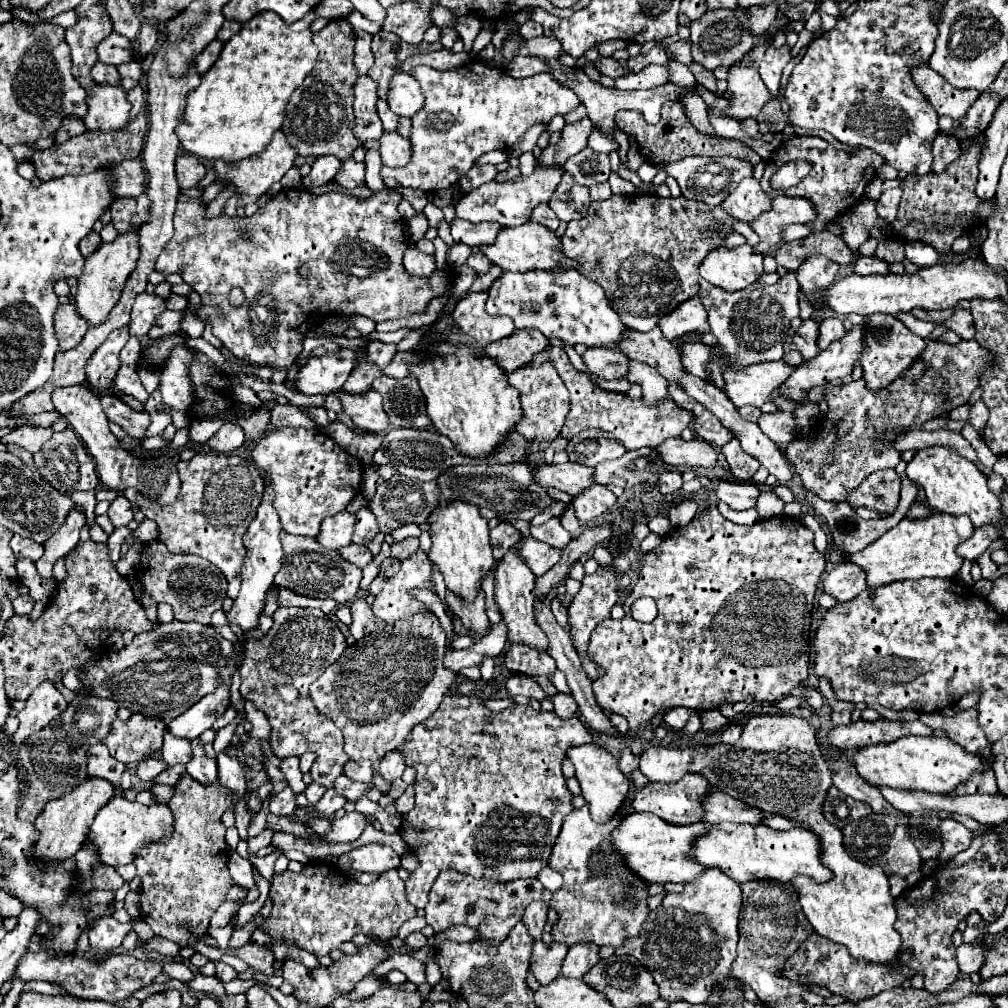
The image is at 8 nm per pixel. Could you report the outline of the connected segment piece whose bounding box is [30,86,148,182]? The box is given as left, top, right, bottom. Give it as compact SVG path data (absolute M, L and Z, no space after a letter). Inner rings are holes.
M142 86L132 88L126 94L126 100L132 104L130 108L130 120L128 126L122 130L114 130L114 132L84 132L80 136L74 136L70 140L66 140L64 144L58 144L50 150L36 150L34 156L30 158L30 162L36 168L36 176L40 178L40 182L48 182L54 178L62 178L66 174L88 174L92 170L98 170L100 166L108 166L108 164L118 164L122 160L130 160L130 158L138 158L144 146L146 132L148 132L148 122L146 122L146 100L144 100L144 90Z

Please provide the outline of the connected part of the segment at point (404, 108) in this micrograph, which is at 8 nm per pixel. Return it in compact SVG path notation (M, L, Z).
M394 74L388 88L388 106L398 116L412 118L420 106L424 104L424 98L420 94L420 86L416 86L414 78L410 74Z

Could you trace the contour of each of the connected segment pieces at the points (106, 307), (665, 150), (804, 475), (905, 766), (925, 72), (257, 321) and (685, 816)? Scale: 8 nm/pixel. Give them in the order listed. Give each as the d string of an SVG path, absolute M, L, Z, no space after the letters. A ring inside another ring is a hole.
M124 234L124 238L116 238L112 244L102 244L94 254L90 254L84 262L84 272L78 278L78 290L74 294L76 312L88 322L88 326L98 326L106 320L110 310L116 306L122 288L136 266L140 248L138 248L138 234Z
M666 102L662 106L662 118L658 124L648 124L640 112L636 110L620 110L616 112L616 126L620 130L624 130L626 134L632 134L638 142L640 154L650 162L650 164L670 164L670 162L678 162L680 158L686 156L732 156L732 158L744 158L748 162L752 162L752 166L756 166L760 162L760 156L750 150L748 146L740 144L740 142L728 142L728 140L718 140L718 138L708 138L702 136L692 124L690 120L684 116L684 108L680 102Z
M962 340L952 346L928 342L920 354L920 362L924 362L926 368L920 380L908 380L906 372L902 372L896 382L890 382L880 392L870 392L864 378L832 388L824 396L828 414L822 422L818 426L814 424L808 434L788 442L786 458L790 466L800 476L802 486L820 500L844 502L848 492L858 488L872 472L896 468L900 458L896 458L898 452L892 448L892 442L896 442L898 436L966 404L978 386L980 370L984 370L990 360L992 354L982 350L976 340Z
M904 736L890 744L874 744L854 750L854 766L870 786L948 794L960 782L966 782L972 772L980 770L980 758L976 758L976 754L968 754L962 746L958 746L950 738Z
M928 64L912 70L912 78L928 102L938 110L938 114L950 116L954 120L960 120L980 96L978 90L958 90L950 86L940 74L932 72Z
M280 190L250 218L204 218L206 206L198 198L182 196L174 212L174 236L164 246L156 270L162 274L174 274L182 270L182 278L200 294L200 306L196 316L202 322L212 324L212 334L242 362L270 368L290 368L302 352L302 342L310 328L318 324L316 318L330 314L360 314L374 322L394 320L400 316L422 314L426 304L448 292L452 284L452 272L436 270L432 278L410 278L402 266L402 256L407 249L405 221L396 212L402 196L394 190L374 192L368 200L350 198L338 192L312 196L304 190ZM240 230L250 230L252 238L244 240ZM302 266L308 266L308 276L300 274ZM230 288L240 288L246 296L242 306L232 306L228 300ZM270 294L274 302L262 302ZM214 306L226 312L226 318L216 318Z
M686 774L676 784L648 782L636 792L632 808L636 812L652 812L668 824L694 824L700 820L700 798L708 792L704 778Z

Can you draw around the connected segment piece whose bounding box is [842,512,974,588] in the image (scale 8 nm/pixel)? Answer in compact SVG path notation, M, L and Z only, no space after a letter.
M934 512L926 518L902 518L894 528L878 536L864 550L854 554L842 554L844 562L852 562L866 572L868 588L886 586L896 580L918 580L922 576L954 578L962 566L962 558L954 552L956 544L968 540L974 532L968 518L952 518L950 514Z

